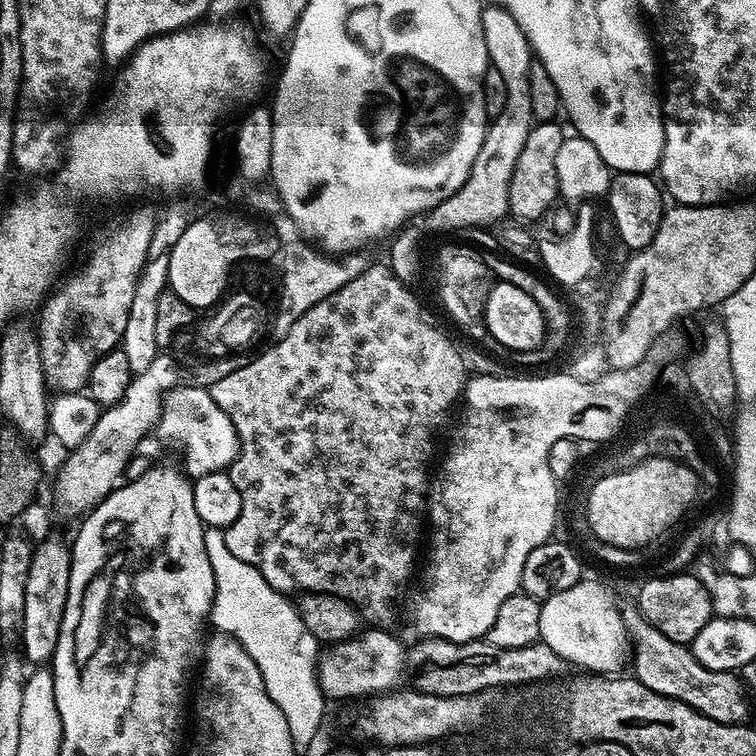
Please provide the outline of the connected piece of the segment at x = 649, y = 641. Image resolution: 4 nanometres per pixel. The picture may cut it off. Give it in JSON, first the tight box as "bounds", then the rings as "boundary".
{"bounds":[622,607,748,724],"boundary":[[[635,607],[624,608],[622,619],[630,641],[630,672],[635,680],[642,682],[642,686],[666,698],[674,698],[714,722],[739,724],[745,719],[743,716],[748,710],[744,702],[746,690],[735,673],[715,672],[702,666],[702,662],[694,658],[689,645],[666,638],[666,634],[650,626],[650,622]]]}

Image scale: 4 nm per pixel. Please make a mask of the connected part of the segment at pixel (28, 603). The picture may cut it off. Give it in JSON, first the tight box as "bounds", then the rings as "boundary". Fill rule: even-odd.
{"bounds":[22,540,71,666],"boundary":[[[53,540],[39,543],[33,551],[28,580],[26,580],[22,634],[23,657],[34,666],[49,663],[57,648],[58,631],[61,629],[62,614],[65,612],[66,598],[69,594],[71,551]]]}

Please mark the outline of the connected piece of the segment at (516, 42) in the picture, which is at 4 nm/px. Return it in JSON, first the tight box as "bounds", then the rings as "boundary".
{"bounds":[423,6,534,232],"boundary":[[[503,6],[485,7],[482,34],[486,38],[489,65],[498,70],[506,82],[506,106],[502,106],[502,114],[491,117],[482,138],[482,150],[478,150],[478,158],[474,158],[474,166],[464,185],[438,206],[429,208],[423,217],[425,226],[436,232],[448,232],[451,228],[480,228],[492,223],[495,225],[509,215],[510,174],[514,172],[518,154],[522,154],[522,145],[526,143],[526,134],[530,134],[534,123],[534,109],[530,107],[530,66],[534,53],[528,45],[528,35],[514,14]]]}

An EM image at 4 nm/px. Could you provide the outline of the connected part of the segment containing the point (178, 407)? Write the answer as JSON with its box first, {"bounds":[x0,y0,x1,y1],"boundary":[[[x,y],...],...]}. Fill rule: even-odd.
{"bounds":[154,385,240,478],"boundary":[[[182,385],[170,389],[164,396],[160,420],[154,432],[160,435],[162,443],[180,452],[179,463],[184,475],[189,478],[225,471],[236,461],[240,449],[234,422],[230,422],[226,410],[214,402],[211,391],[206,388]]]}

